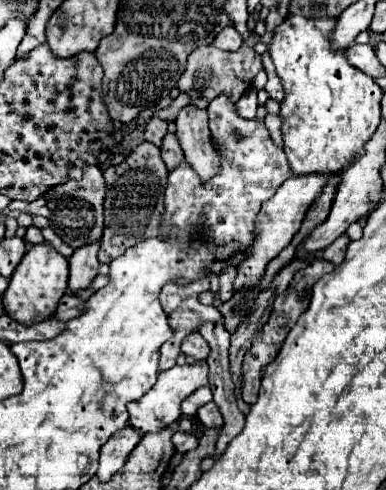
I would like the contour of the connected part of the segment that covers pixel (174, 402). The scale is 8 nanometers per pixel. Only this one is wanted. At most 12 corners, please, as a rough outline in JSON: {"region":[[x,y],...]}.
{"region":[[207,363],[175,365],[129,405],[129,425],[159,433],[207,385]]}

